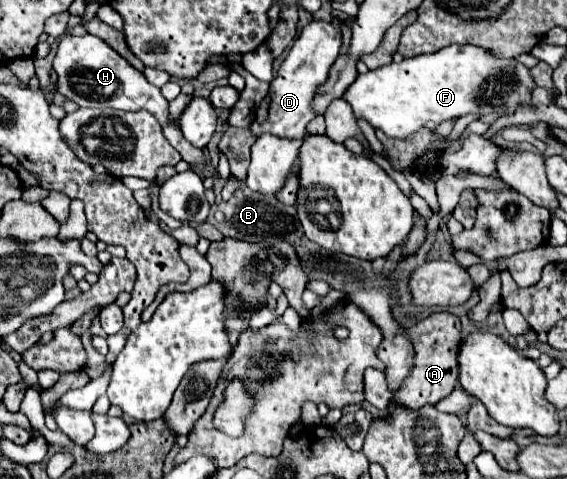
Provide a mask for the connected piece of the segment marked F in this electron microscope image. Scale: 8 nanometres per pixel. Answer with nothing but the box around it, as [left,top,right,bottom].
[344,45,536,139]

